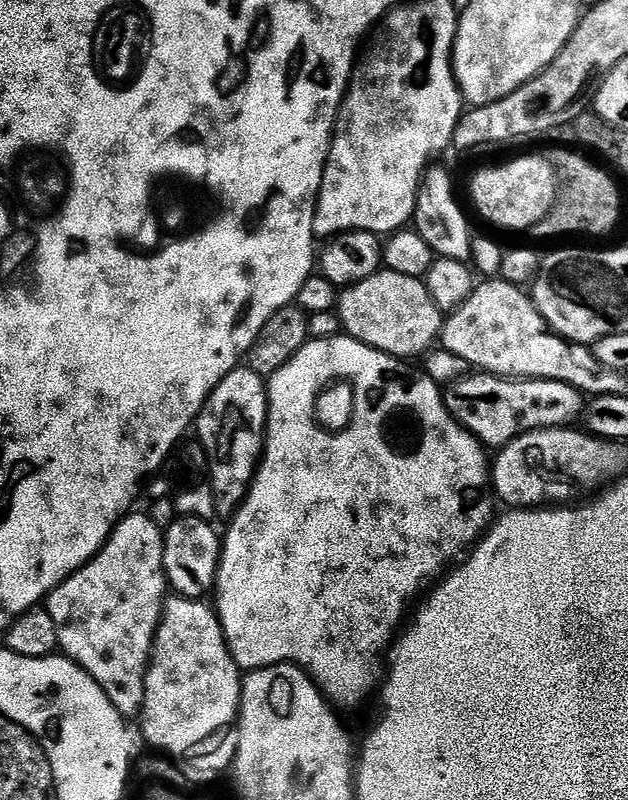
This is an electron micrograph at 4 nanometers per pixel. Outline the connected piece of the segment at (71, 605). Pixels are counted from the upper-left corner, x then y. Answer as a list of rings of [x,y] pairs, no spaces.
[[[133,511],[124,517],[116,528],[113,529],[112,535],[109,536],[107,544],[97,552],[92,560],[88,561],[84,567],[80,568],[72,575],[67,576],[52,592],[46,597],[46,610],[50,614],[50,618],[56,627],[56,643],[59,651],[72,660],[84,672],[90,674],[90,678],[94,678],[94,682],[98,682],[98,686],[108,696],[110,702],[125,718],[131,718],[132,715],[139,713],[144,706],[144,675],[148,671],[150,665],[150,657],[156,642],[156,631],[160,626],[160,617],[164,614],[164,606],[166,603],[166,595],[164,591],[169,591],[169,583],[165,577],[163,566],[164,533],[161,525],[156,524],[151,515]]]

